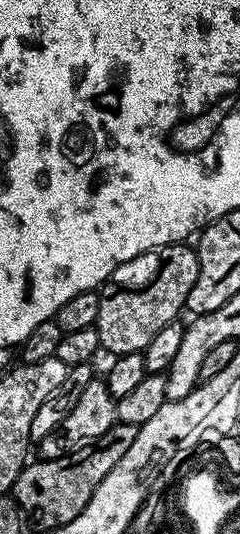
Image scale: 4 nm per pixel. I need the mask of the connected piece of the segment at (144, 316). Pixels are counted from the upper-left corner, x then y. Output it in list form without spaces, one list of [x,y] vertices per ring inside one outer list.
[[[186,243],[169,244],[158,253],[160,268],[152,284],[144,288],[123,288],[120,292],[102,293],[101,310],[97,310],[94,328],[104,353],[111,352],[112,357],[117,357],[130,352],[143,352],[164,326],[180,319],[187,307],[189,290],[193,290],[193,282],[197,282],[199,273],[198,251],[187,247],[191,246]]]

